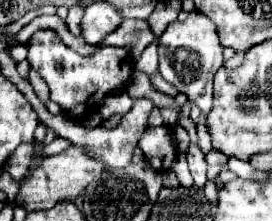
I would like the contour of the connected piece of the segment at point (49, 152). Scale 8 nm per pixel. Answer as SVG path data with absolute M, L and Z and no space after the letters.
M48 128L45 138L42 140L42 143L44 143L46 146L44 146L41 152L34 152L33 155L45 156L46 158L49 156L57 155L61 153L63 150L66 150L67 148L72 146L71 141L65 138L62 138L62 137L58 137L56 139L55 138L56 136L54 134L54 131Z

